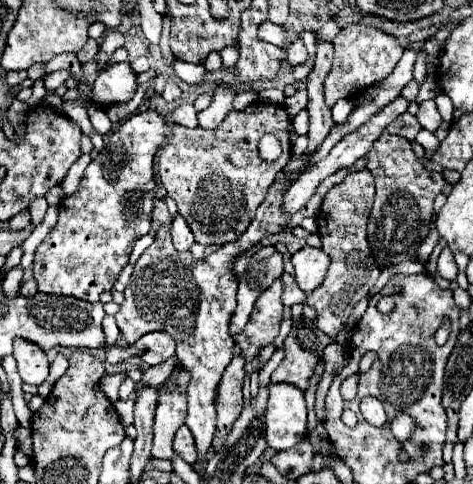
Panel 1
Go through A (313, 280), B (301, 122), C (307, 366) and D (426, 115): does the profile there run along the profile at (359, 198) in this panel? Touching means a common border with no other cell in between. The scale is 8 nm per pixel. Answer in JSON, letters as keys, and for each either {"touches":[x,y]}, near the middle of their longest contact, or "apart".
{"A":{"touches":[326,271]},"B":"apart","C":{"touches":[323,333]},"D":"apart"}

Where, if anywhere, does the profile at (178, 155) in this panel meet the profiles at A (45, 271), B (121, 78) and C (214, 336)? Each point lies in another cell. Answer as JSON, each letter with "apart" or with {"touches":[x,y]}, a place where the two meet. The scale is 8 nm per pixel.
{"A":{"touches":[164,141]},"B":"apart","C":{"touches":[260,204]}}

